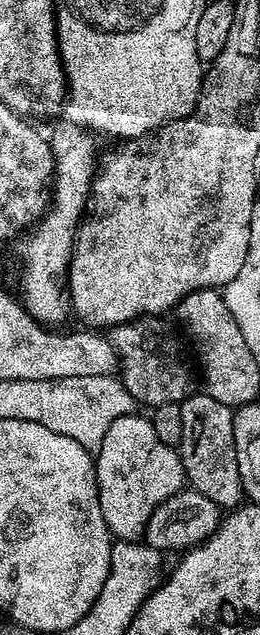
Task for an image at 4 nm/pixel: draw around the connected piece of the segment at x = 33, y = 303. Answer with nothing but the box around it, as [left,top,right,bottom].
[21,122,99,326]

